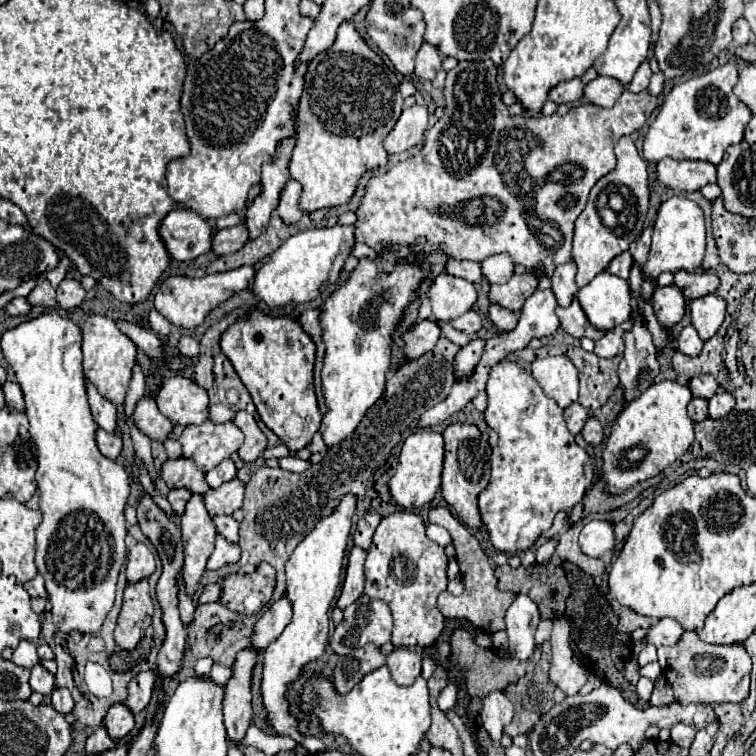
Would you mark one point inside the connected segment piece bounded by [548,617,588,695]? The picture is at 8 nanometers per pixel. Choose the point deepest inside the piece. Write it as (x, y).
(566, 672)

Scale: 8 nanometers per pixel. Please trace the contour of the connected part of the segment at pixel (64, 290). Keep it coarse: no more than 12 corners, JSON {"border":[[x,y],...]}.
{"border":[[66,277],[56,287],[58,303],[76,309],[86,295],[76,277]]}

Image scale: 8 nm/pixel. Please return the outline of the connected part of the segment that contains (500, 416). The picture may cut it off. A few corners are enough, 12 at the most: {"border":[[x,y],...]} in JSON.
{"border":[[518,363],[490,373],[500,441],[478,511],[514,555],[594,481],[562,409]]}

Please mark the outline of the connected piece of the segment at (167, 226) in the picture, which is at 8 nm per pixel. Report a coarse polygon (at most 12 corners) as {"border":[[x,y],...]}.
{"border":[[172,209],[158,231],[170,259],[194,261],[212,245],[212,227]]}

